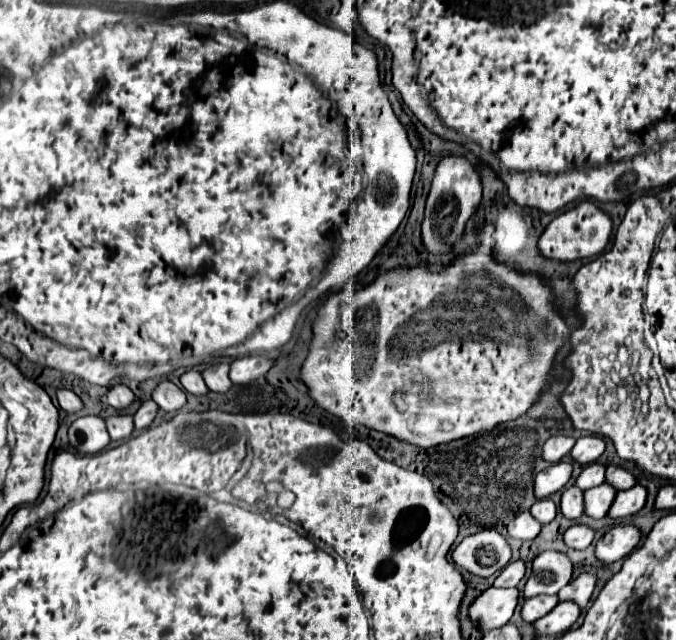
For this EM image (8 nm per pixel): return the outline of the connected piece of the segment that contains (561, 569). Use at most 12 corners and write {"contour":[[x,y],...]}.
{"contour":[[557,551],[533,559],[523,597],[555,595],[571,579]]}

